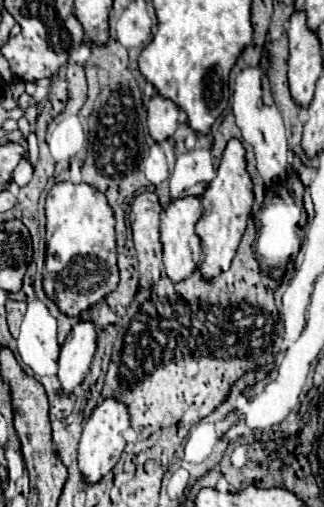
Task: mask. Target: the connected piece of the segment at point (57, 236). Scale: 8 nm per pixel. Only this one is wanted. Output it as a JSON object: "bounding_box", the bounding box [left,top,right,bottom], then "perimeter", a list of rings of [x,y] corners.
{"bounding_box":[46,182,118,316],"perimeter":[[[58,182],[46,198],[46,294],[52,298],[54,292],[54,302],[64,314],[78,316],[82,310],[94,306],[108,292],[112,292],[116,284],[118,268],[114,212],[106,196],[84,182]]]}

